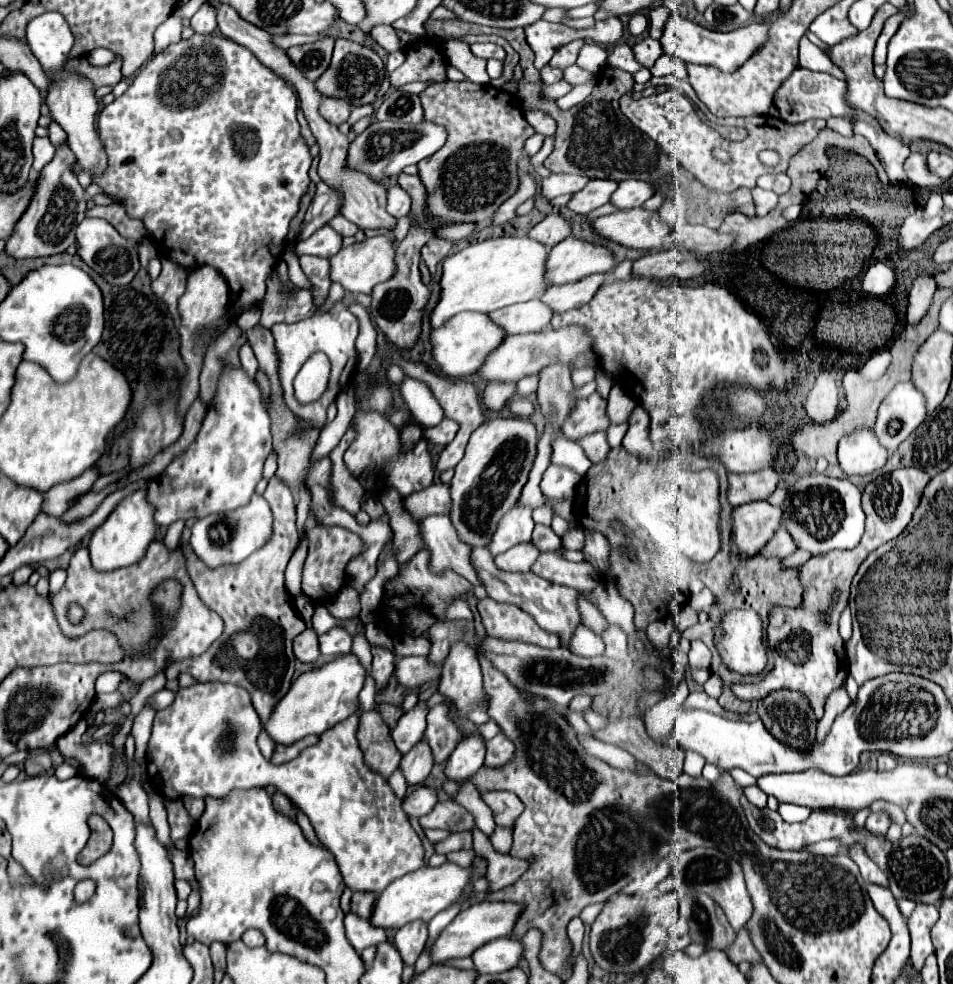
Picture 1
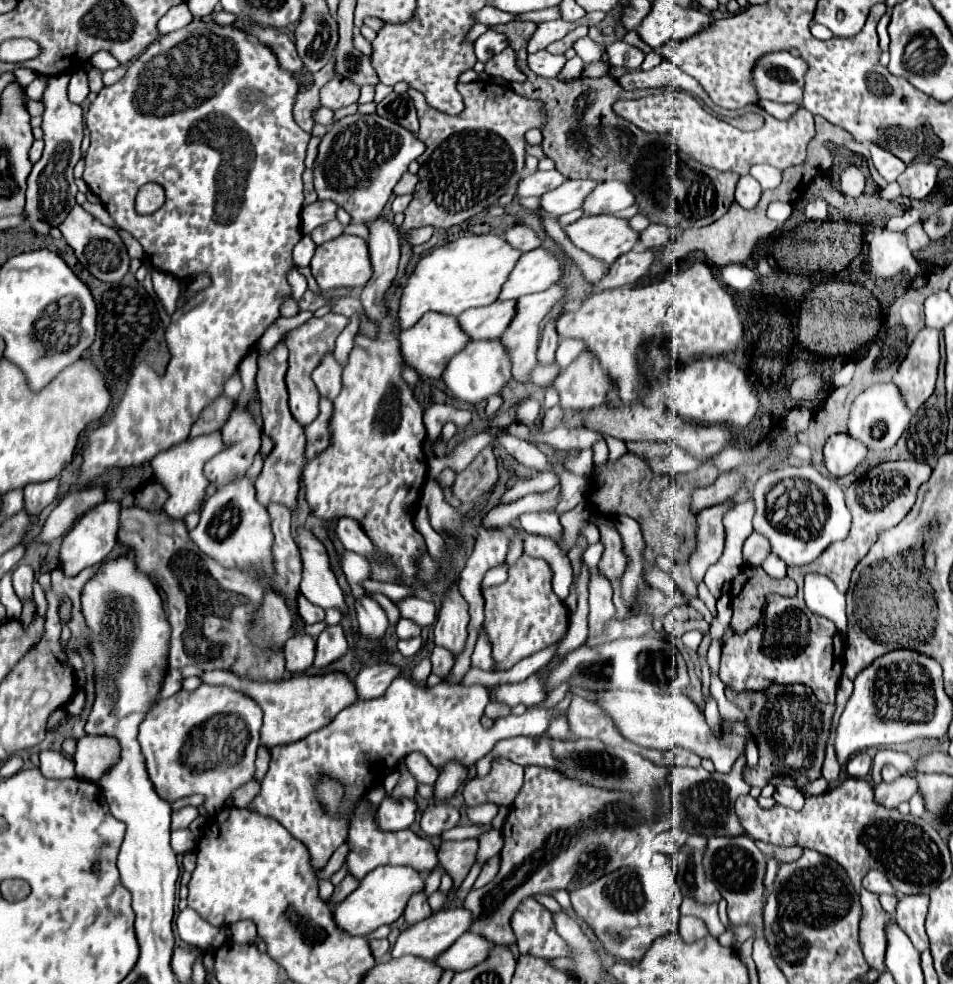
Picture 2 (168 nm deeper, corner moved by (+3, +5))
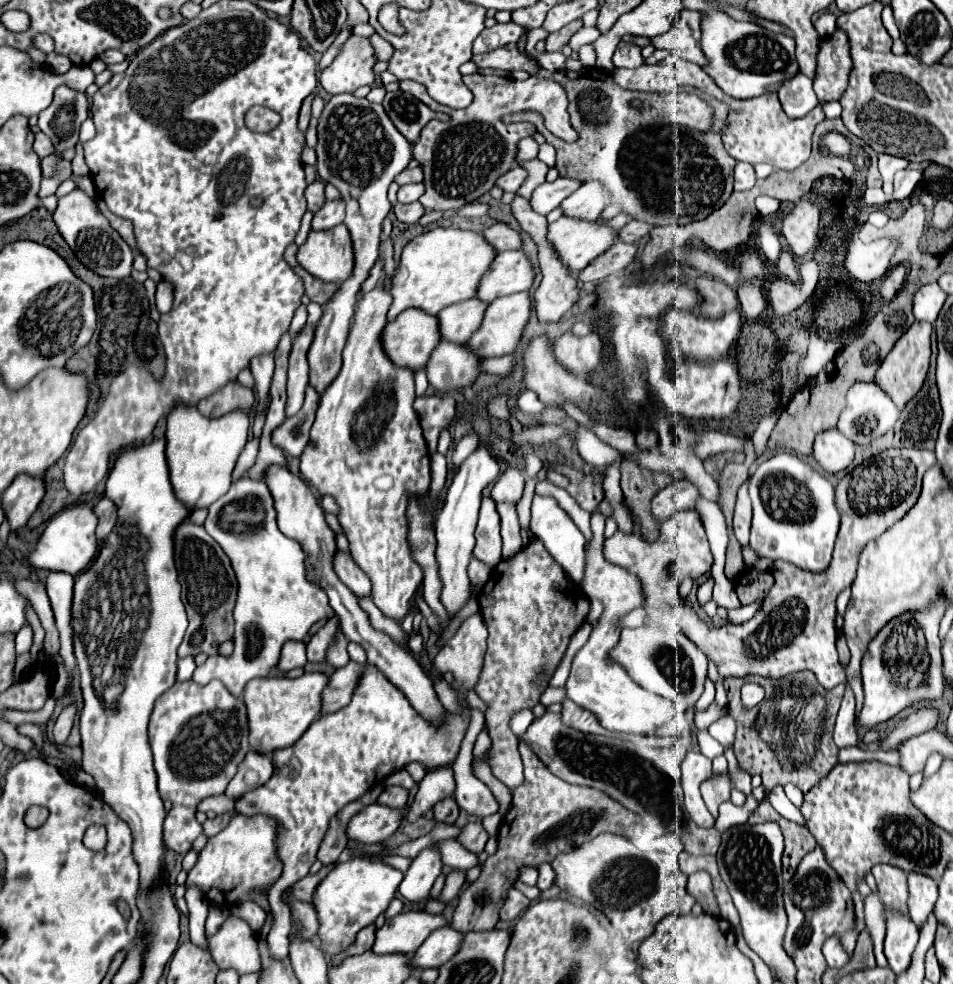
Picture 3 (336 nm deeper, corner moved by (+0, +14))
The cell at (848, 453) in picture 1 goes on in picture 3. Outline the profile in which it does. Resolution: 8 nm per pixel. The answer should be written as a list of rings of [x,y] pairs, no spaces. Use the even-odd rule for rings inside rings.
[[[830,429],[816,435],[812,457],[826,473],[838,473],[852,463],[854,445],[838,429]]]

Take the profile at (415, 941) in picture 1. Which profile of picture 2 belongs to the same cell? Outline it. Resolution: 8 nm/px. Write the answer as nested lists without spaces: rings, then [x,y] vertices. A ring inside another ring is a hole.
[[[415,894],[413,900],[409,900],[409,906],[405,908],[405,922],[407,926],[415,926],[417,922],[425,920],[431,916],[431,908],[427,904],[427,896],[425,894]]]

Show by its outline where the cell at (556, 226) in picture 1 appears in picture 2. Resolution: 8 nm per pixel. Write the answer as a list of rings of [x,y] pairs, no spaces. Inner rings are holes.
[[[517,224],[511,230],[507,230],[505,240],[509,240],[511,246],[517,246],[521,252],[529,252],[543,244],[543,238],[533,228],[529,228],[525,224]]]

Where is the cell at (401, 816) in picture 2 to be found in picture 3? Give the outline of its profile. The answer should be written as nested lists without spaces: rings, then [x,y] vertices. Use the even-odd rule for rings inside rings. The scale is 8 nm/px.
[[[368,805],[360,813],[356,813],[348,827],[346,837],[348,841],[356,843],[382,843],[386,841],[398,827],[400,827],[402,811],[384,809],[384,805]]]

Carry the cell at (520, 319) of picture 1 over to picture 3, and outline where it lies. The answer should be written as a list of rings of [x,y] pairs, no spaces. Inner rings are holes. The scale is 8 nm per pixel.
[[[468,299],[462,303],[454,303],[446,309],[442,309],[436,319],[438,319],[438,331],[442,341],[450,343],[464,343],[480,327],[480,317],[484,317],[484,309],[488,303]]]

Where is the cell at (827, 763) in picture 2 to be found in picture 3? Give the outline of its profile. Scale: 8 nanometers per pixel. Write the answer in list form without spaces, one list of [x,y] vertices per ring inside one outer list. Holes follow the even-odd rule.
[[[848,687],[842,699],[842,707],[836,717],[836,727],[834,727],[834,743],[838,747],[850,747],[858,745],[858,731],[854,725],[854,693]]]

